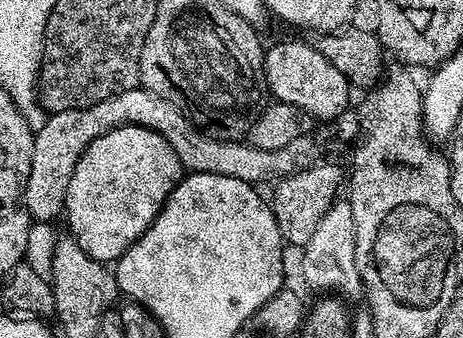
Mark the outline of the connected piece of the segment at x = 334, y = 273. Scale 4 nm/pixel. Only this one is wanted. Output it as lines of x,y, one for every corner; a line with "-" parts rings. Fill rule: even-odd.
338,199
333,206
319,219
319,227
311,239
300,250
301,277
313,289
322,289
325,295
336,295
346,302
362,300
363,286
359,267
355,267
355,219
348,200

